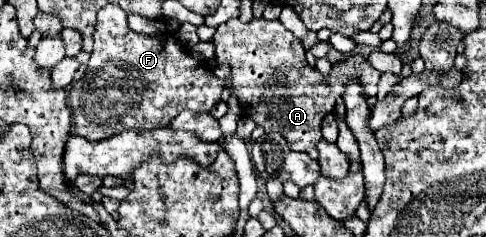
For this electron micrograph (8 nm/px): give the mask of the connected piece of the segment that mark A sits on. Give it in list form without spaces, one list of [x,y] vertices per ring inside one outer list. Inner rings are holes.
[[[253,18],[251,22],[229,20],[221,24],[213,36],[215,44],[215,60],[229,64],[229,78],[225,78],[225,86],[231,94],[237,96],[243,116],[251,118],[257,126],[261,126],[267,134],[279,132],[285,136],[291,150],[317,150],[317,142],[321,142],[321,124],[325,116],[333,114],[337,100],[345,92],[349,80],[357,78],[365,96],[377,96],[377,82],[381,72],[375,70],[361,54],[349,54],[333,64],[327,80],[319,70],[311,68],[305,60],[305,48],[301,40],[297,40],[279,20]],[[289,58],[289,66],[307,66],[301,80],[293,86],[289,84],[261,84],[259,66],[285,66]]]

